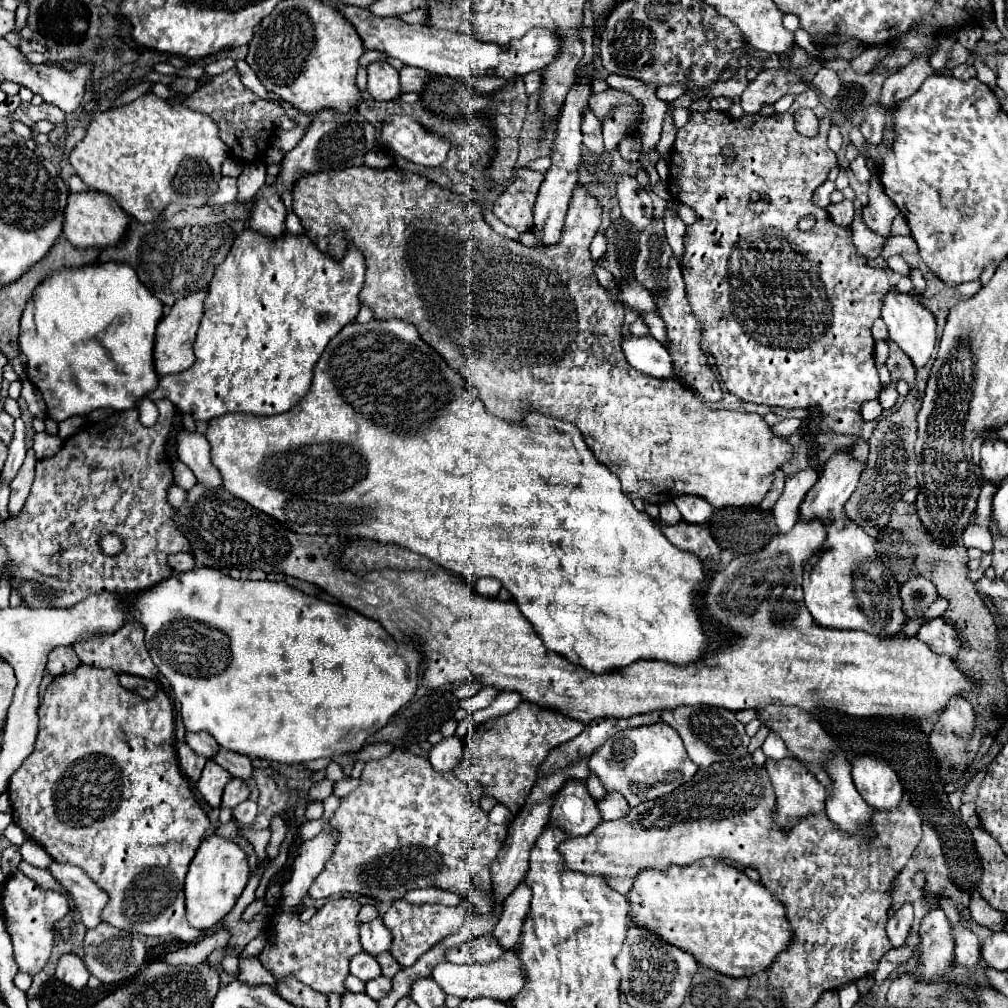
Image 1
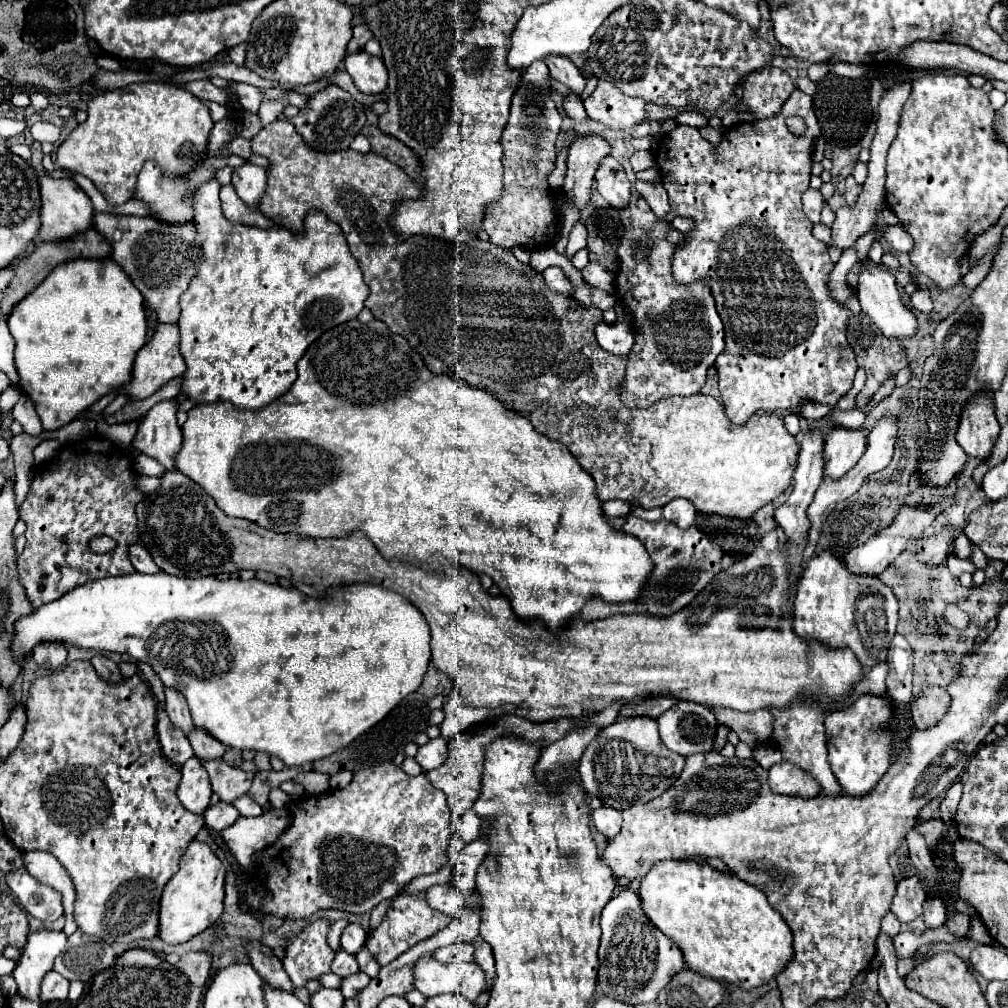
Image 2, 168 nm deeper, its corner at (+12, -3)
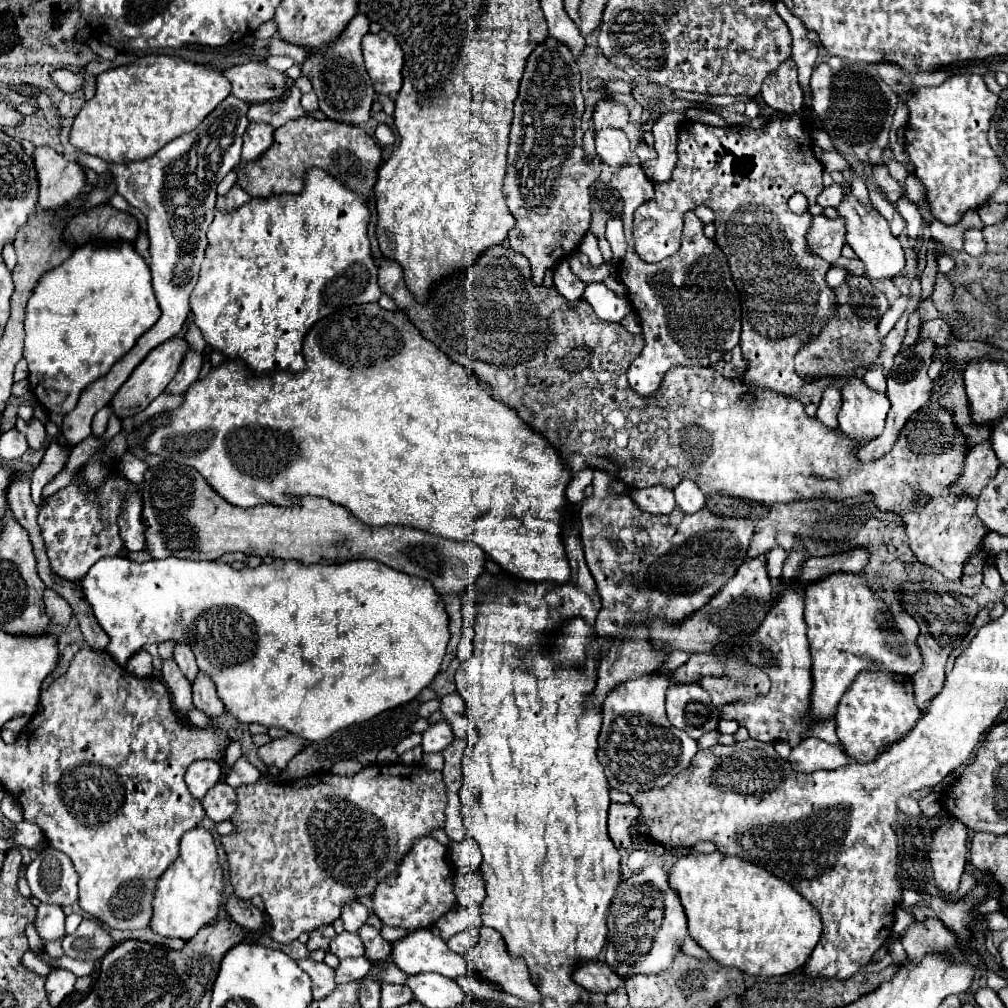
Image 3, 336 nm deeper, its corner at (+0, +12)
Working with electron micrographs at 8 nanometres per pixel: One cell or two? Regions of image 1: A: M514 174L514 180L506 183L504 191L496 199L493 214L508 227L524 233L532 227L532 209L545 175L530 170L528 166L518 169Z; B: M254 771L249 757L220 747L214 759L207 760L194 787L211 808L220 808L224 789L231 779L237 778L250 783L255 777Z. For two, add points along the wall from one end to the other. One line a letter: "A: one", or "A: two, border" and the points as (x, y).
A: one
B: two, border (212, 760), (219, 764), (232, 778)

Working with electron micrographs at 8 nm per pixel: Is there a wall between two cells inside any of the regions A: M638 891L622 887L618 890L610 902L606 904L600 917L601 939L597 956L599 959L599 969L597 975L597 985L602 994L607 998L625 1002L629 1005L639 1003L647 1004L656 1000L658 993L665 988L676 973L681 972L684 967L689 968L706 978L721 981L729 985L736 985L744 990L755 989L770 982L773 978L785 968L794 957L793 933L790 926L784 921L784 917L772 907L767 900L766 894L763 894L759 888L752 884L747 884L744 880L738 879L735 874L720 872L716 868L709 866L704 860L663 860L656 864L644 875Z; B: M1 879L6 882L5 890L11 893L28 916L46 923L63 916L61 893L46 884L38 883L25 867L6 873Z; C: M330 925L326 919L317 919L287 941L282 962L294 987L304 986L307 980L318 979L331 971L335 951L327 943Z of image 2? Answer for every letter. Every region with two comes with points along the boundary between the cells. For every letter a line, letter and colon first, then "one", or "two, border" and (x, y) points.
A: two, border (637, 891), (645, 916), (677, 946), (683, 955), (686, 966)
B: one
C: one

